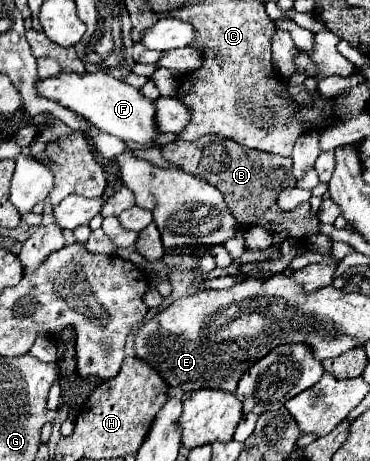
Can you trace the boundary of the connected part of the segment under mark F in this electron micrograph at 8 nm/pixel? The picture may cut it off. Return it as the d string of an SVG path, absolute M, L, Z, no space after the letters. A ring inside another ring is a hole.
M60 71L58 77L38 79L36 93L50 101L60 103L62 107L86 117L98 129L126 141L136 141L144 147L150 147L152 139L158 135L154 123L154 101L146 99L138 89L130 87L122 79L114 79L112 75L98 71L98 73L74 73L74 71Z

